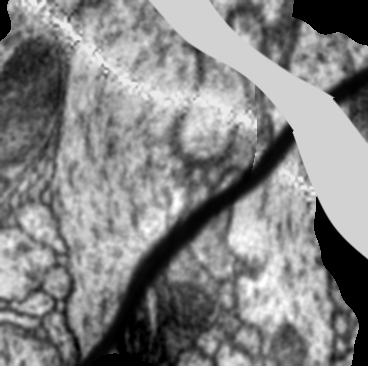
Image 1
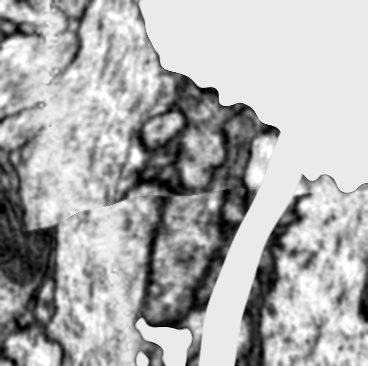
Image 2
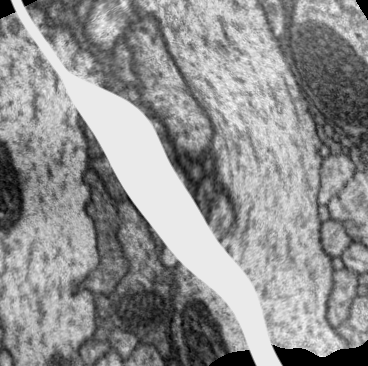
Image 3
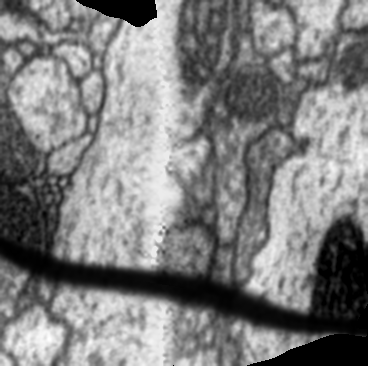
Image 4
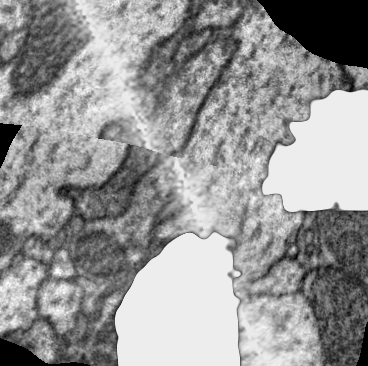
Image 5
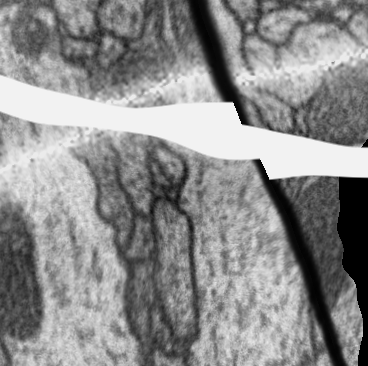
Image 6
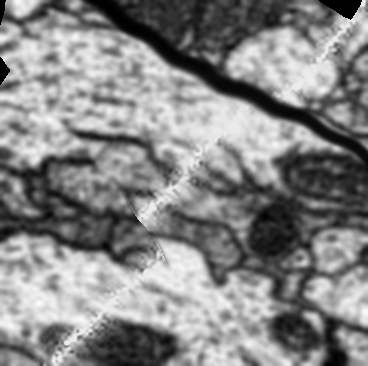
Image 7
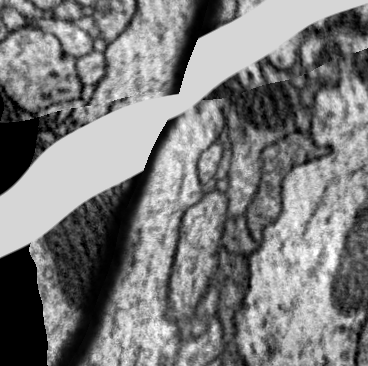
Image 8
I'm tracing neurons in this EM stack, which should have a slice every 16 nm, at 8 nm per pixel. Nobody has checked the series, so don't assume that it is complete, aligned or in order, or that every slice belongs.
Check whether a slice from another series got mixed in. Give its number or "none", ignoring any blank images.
none

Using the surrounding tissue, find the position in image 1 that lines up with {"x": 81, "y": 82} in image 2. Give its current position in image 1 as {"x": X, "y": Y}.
{"x": 92, "y": 266}

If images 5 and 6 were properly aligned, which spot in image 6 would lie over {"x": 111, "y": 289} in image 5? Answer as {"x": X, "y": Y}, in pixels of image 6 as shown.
{"x": 164, "y": 46}

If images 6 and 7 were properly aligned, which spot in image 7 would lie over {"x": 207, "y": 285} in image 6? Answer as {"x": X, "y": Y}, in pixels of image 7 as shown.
{"x": 76, "y": 118}

